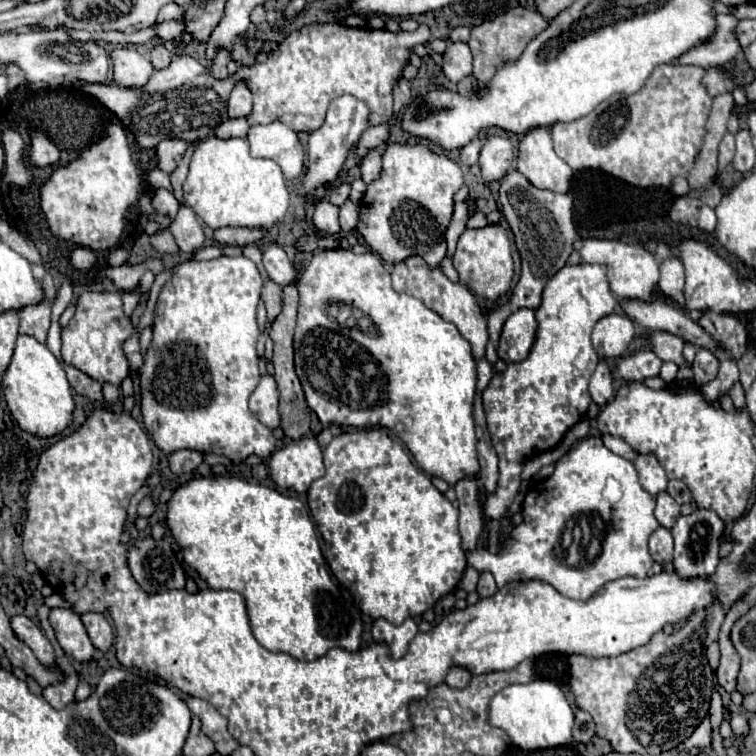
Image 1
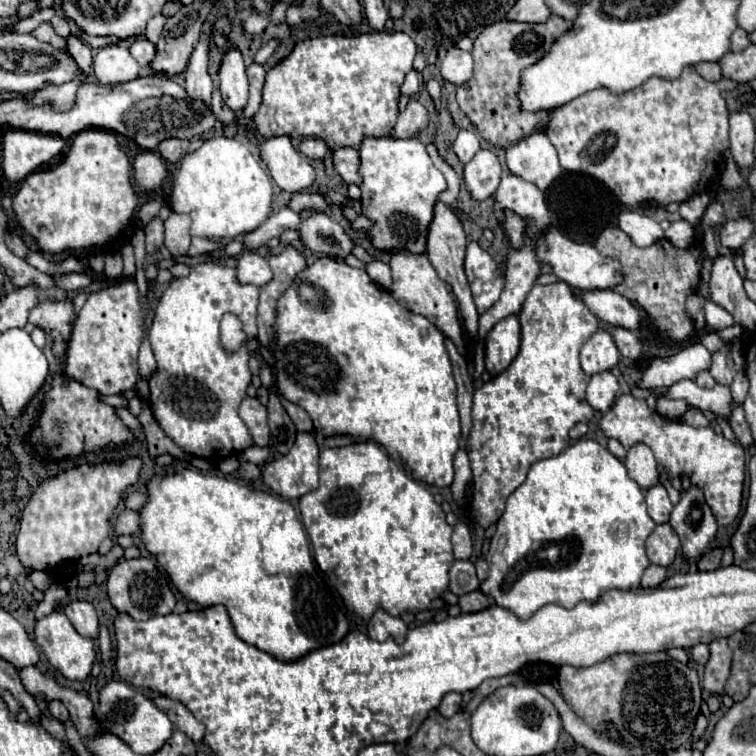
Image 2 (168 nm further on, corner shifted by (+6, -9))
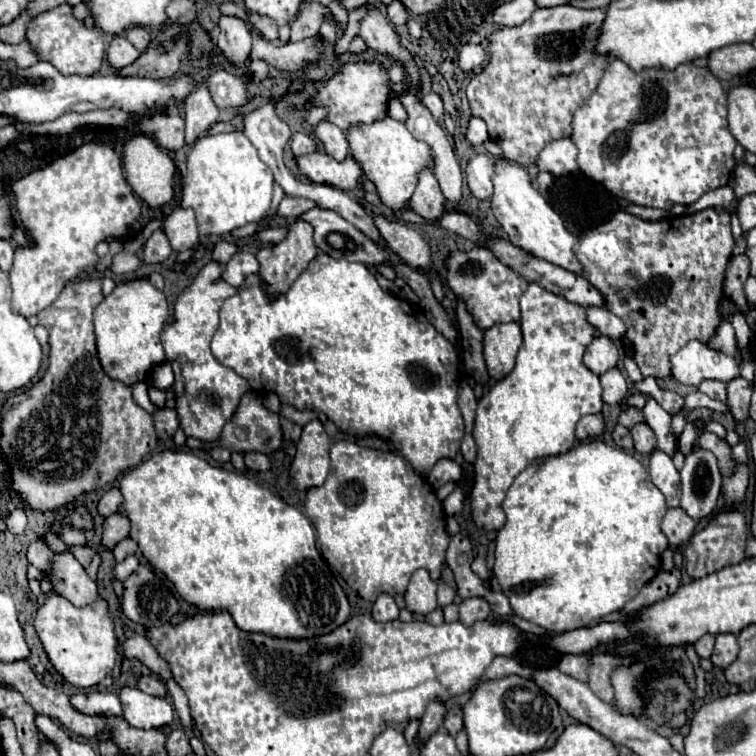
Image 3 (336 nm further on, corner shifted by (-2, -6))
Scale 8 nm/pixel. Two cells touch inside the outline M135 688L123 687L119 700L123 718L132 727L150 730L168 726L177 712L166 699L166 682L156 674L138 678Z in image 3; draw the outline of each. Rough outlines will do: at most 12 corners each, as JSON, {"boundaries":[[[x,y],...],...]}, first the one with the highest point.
{"boundaries":[[[156,674],[138,678],[137,688],[165,698],[166,682]],[[123,687],[124,720],[142,730],[168,726],[177,712],[167,699]]]}

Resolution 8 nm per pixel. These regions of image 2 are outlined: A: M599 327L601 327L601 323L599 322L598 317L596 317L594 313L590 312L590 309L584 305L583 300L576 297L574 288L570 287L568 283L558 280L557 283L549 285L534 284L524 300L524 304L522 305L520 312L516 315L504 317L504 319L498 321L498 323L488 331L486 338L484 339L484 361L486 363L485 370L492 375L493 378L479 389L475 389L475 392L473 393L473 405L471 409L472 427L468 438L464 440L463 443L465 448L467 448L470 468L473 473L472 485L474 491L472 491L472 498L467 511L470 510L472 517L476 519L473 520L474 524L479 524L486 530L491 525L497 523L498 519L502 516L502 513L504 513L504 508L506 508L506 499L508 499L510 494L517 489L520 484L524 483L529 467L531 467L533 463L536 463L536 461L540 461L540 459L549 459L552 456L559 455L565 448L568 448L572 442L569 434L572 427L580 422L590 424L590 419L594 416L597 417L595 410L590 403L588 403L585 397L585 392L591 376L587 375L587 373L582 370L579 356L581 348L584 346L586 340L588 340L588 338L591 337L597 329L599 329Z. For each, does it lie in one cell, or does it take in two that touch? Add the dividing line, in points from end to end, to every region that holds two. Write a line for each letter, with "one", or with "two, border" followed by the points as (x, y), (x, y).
A: two, border (514, 316), (519, 322), (520, 341), (517, 354), (505, 369), (493, 376)

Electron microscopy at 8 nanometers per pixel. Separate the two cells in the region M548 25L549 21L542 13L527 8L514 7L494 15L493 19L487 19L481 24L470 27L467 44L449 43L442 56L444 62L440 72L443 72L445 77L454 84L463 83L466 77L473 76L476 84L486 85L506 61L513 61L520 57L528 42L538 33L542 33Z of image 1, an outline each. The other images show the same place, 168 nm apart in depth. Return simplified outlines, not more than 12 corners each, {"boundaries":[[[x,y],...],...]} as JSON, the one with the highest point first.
{"boundaries":[[[514,7],[470,27],[472,76],[486,85],[549,21]],[[449,43],[442,58],[445,77],[454,84],[473,75],[468,43]]]}

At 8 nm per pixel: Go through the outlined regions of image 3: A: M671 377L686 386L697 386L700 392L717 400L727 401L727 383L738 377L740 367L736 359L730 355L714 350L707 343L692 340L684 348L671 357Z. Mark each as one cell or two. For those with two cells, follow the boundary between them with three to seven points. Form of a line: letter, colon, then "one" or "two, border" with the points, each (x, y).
A: two, border (726, 383), (718, 379), (704, 379), (698, 386)

